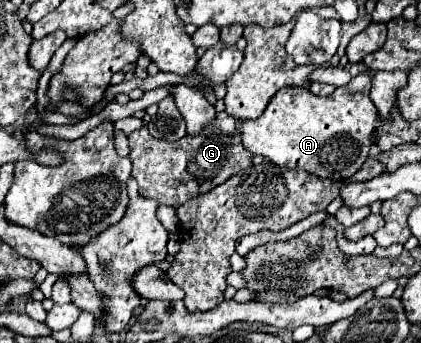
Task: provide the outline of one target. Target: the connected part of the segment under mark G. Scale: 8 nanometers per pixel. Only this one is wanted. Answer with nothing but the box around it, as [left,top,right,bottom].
[127,113,253,207]

